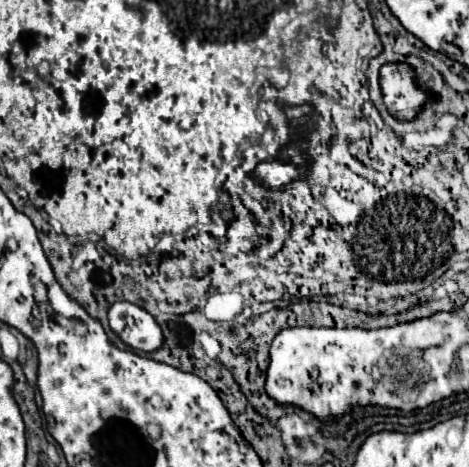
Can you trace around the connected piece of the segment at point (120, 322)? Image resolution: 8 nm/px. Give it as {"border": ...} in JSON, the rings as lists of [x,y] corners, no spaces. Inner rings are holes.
{"border":[[[116,302],[110,306],[108,326],[126,346],[134,350],[154,352],[164,342],[156,320],[144,308],[130,302]]]}

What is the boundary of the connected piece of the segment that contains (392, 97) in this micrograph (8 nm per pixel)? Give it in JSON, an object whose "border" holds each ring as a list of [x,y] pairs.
{"border":[[[384,64],[380,68],[380,88],[388,112],[402,122],[414,120],[424,104],[436,98],[434,92],[424,92],[416,84],[416,68],[410,64]]]}

